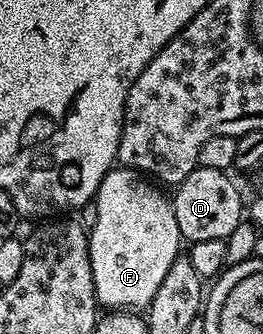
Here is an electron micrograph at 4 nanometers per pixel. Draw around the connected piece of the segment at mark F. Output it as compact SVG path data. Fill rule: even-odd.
M123 167L111 169L98 187L94 198L96 218L88 246L96 304L105 310L147 310L154 295L158 295L162 279L166 279L166 271L170 271L170 263L181 256L182 238L171 200L155 187L147 176Z

